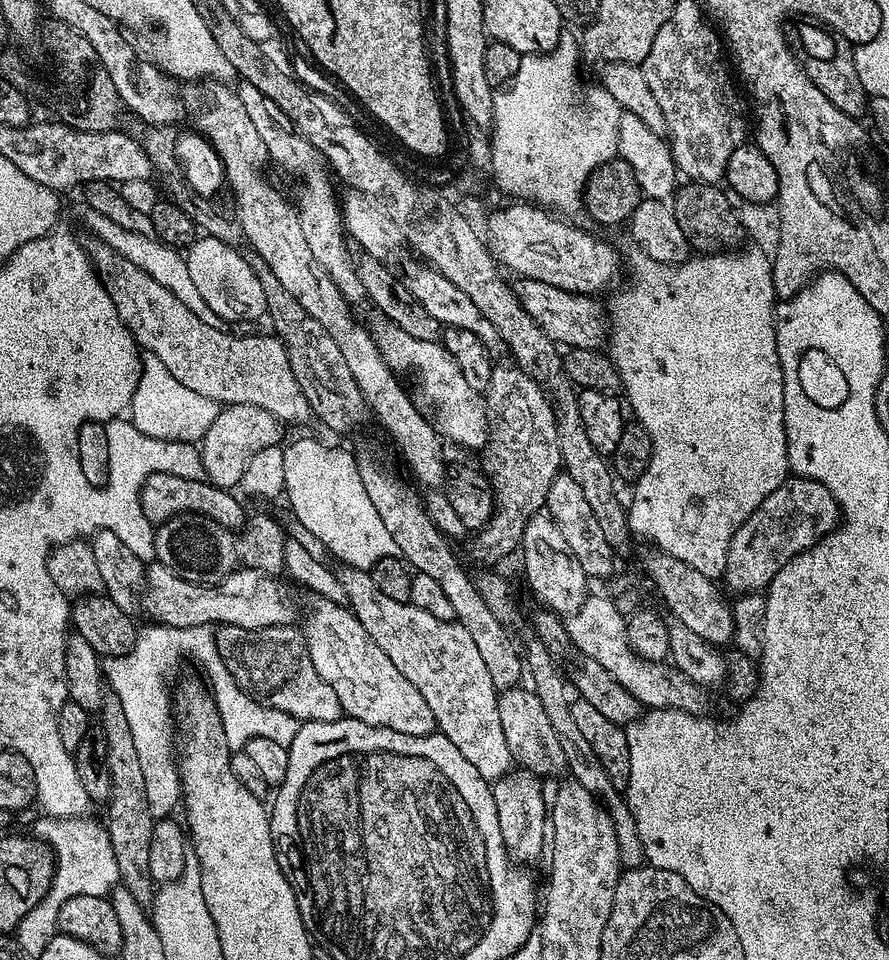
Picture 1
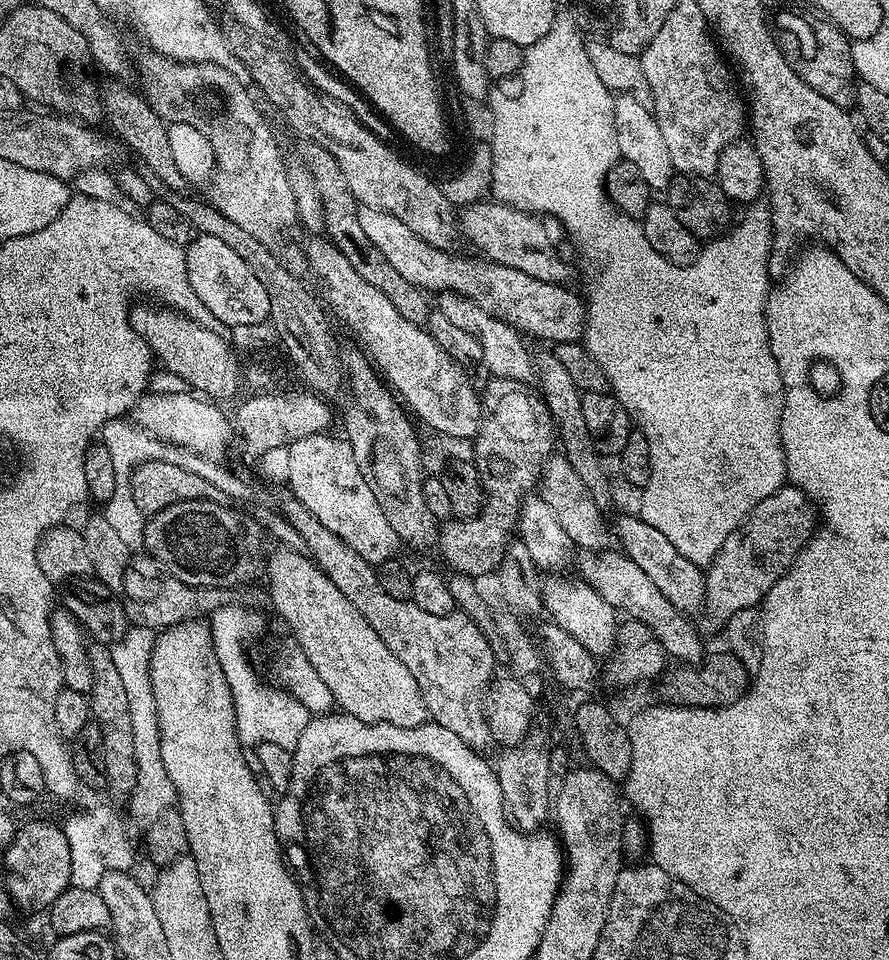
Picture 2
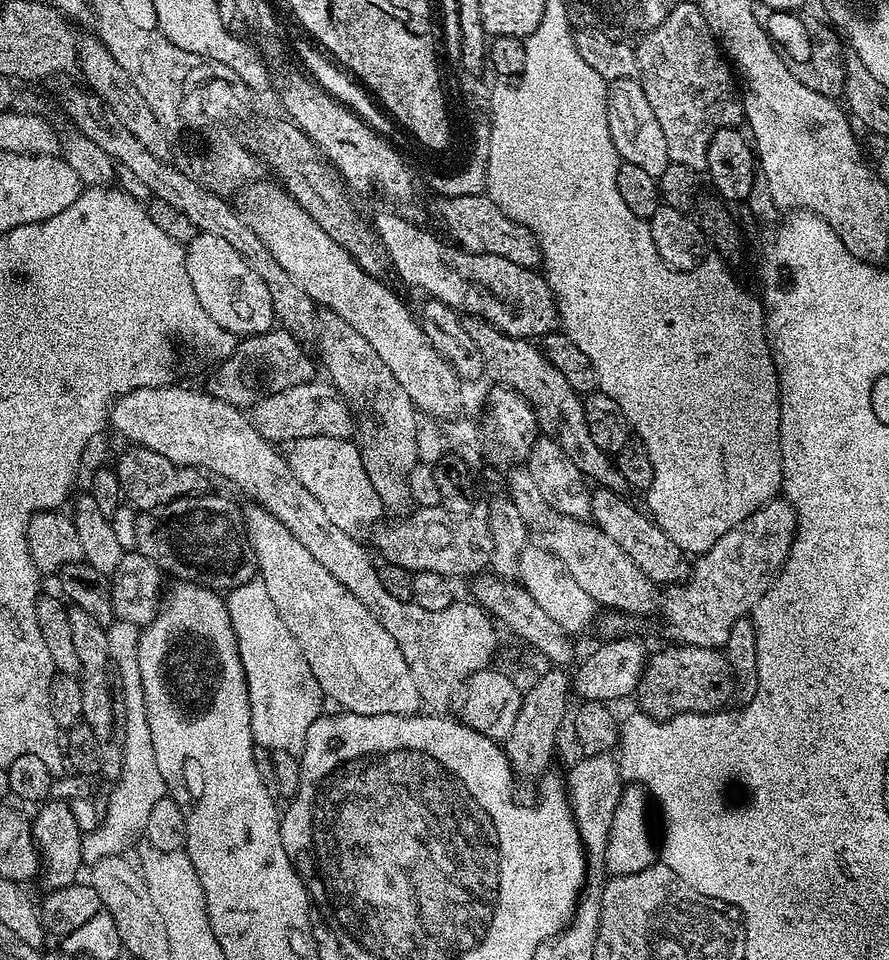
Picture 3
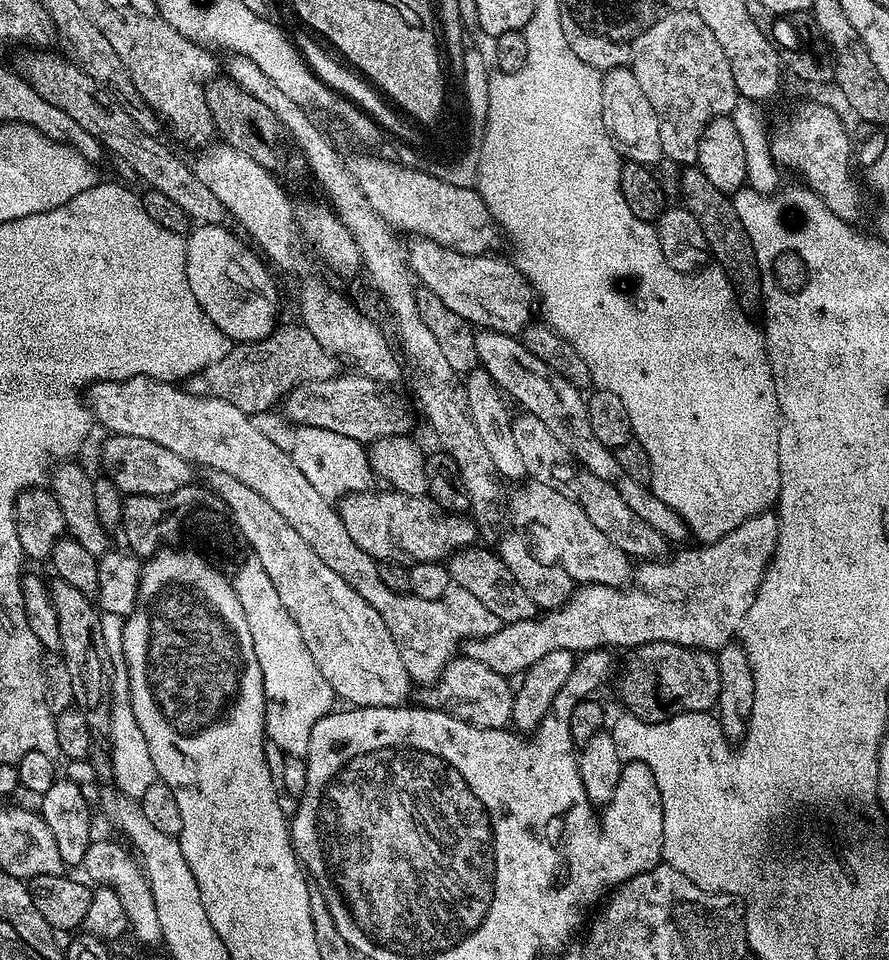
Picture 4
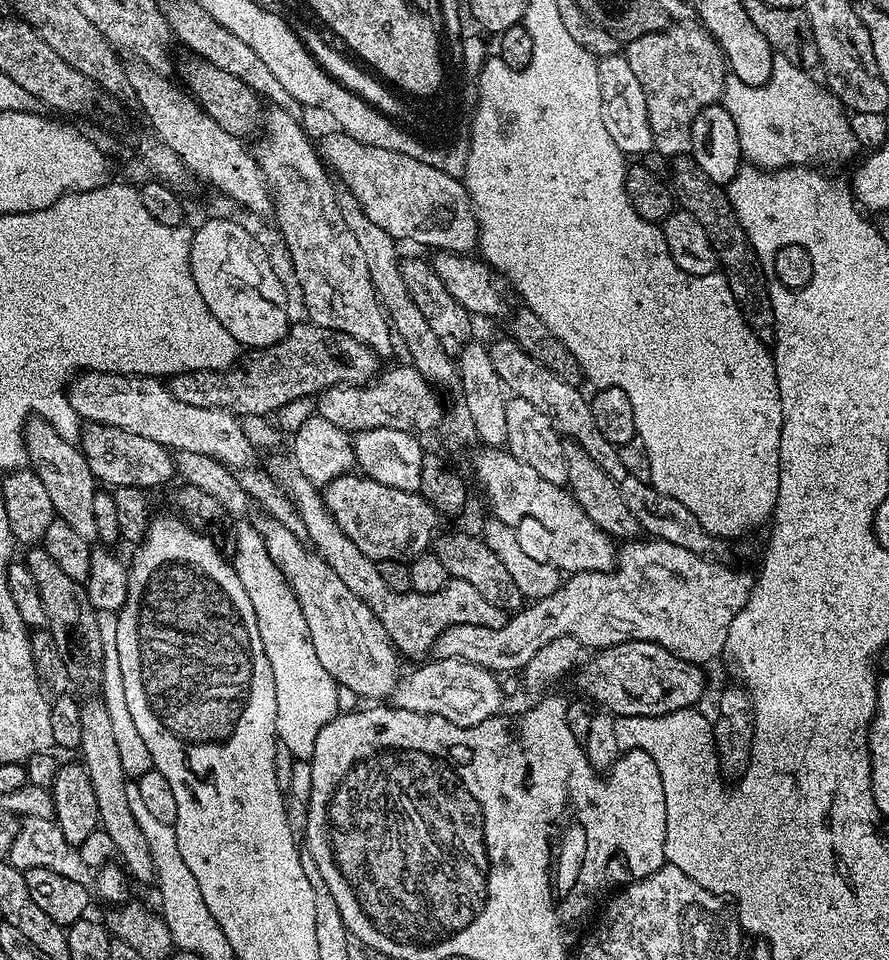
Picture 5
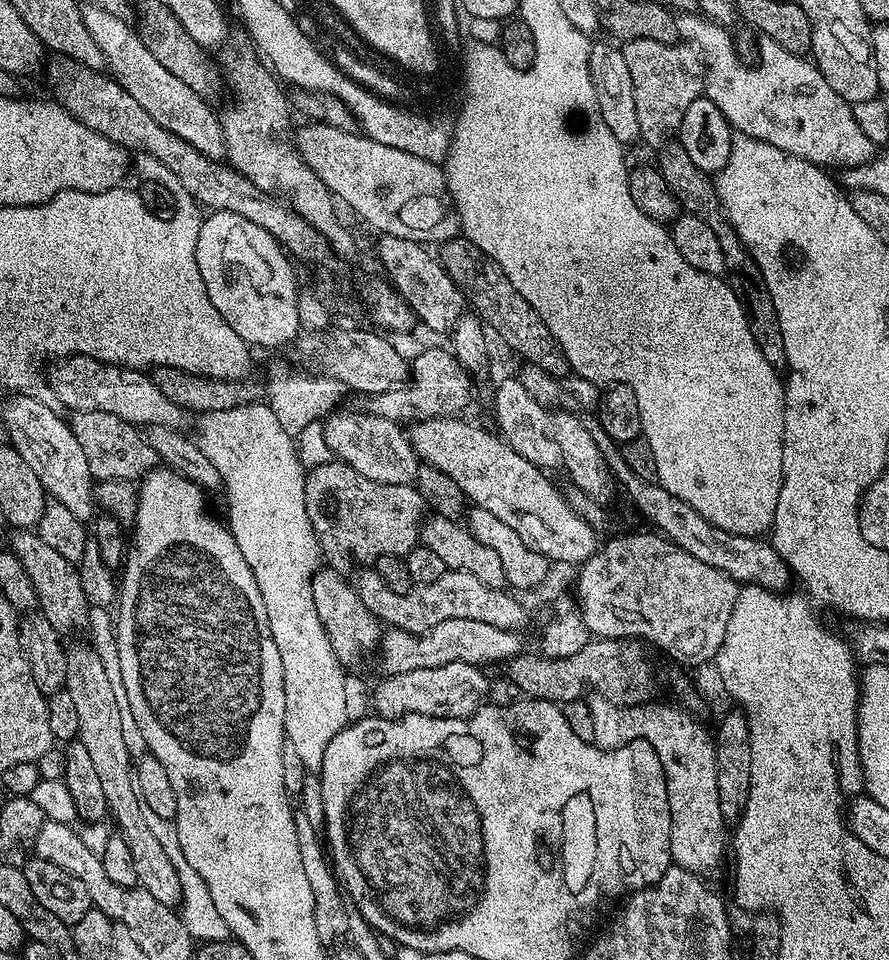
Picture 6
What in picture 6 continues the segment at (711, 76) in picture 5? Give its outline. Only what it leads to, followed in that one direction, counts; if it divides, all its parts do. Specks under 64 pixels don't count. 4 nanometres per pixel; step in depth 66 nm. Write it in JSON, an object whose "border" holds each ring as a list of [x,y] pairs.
{"border":[[[642,38],[623,41],[622,49],[633,83],[639,137],[654,150],[659,149],[667,143],[666,136],[675,135],[679,131],[690,102],[697,100],[703,93],[704,62],[697,49],[688,42],[663,44]]]}

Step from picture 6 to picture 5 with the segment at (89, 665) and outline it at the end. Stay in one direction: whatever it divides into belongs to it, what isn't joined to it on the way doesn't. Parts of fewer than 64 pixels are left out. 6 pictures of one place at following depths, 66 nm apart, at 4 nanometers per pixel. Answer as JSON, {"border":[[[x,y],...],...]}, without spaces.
{"border":[[[103,699],[84,700],[82,710],[82,742],[78,749],[79,759],[84,769],[90,774],[90,782],[94,786],[94,798],[98,798],[100,811],[100,828],[110,836],[116,847],[115,855],[119,863],[126,869],[133,881],[141,880],[151,885],[156,879],[154,858],[150,854],[150,846],[146,838],[142,838],[142,830],[138,830],[138,822],[134,822],[134,813],[130,811],[126,790],[130,777],[122,770],[122,757],[118,754],[118,741],[114,739],[114,722],[110,722],[108,707]]]}

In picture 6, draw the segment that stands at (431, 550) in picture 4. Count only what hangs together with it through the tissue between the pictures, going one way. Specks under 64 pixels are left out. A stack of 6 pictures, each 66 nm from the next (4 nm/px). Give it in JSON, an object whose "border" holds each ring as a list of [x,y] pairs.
{"border":[[[329,462],[317,468],[307,469],[304,493],[306,514],[310,514],[310,522],[320,539],[321,549],[327,555],[328,552],[332,555],[333,565],[340,566],[347,556],[368,562],[375,562],[383,556],[407,557],[410,549],[420,544],[420,525],[426,516],[426,505],[420,491],[412,484],[374,482],[366,478],[366,474],[358,474],[358,470],[354,470],[349,464]]]}

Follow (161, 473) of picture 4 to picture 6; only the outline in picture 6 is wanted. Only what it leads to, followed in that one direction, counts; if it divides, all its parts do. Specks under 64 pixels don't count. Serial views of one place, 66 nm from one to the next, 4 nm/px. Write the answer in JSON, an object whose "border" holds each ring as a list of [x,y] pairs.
{"border":[[[82,410],[71,413],[70,423],[74,438],[78,438],[78,443],[86,454],[86,463],[90,466],[93,481],[139,482],[157,467],[156,451],[144,441],[143,431],[137,425],[118,418],[118,414],[106,414],[106,410]]]}

